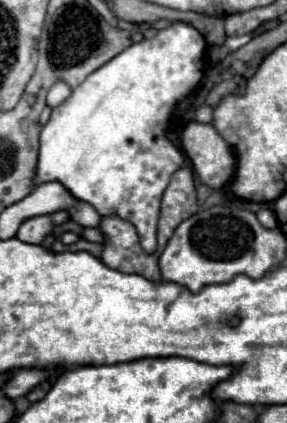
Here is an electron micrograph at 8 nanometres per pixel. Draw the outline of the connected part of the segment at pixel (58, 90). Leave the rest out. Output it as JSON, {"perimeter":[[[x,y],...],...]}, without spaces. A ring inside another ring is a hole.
{"perimeter":[[[56,81],[54,87],[48,91],[48,105],[50,105],[50,107],[60,105],[70,93],[72,93],[72,89],[70,89],[64,81]]]}

